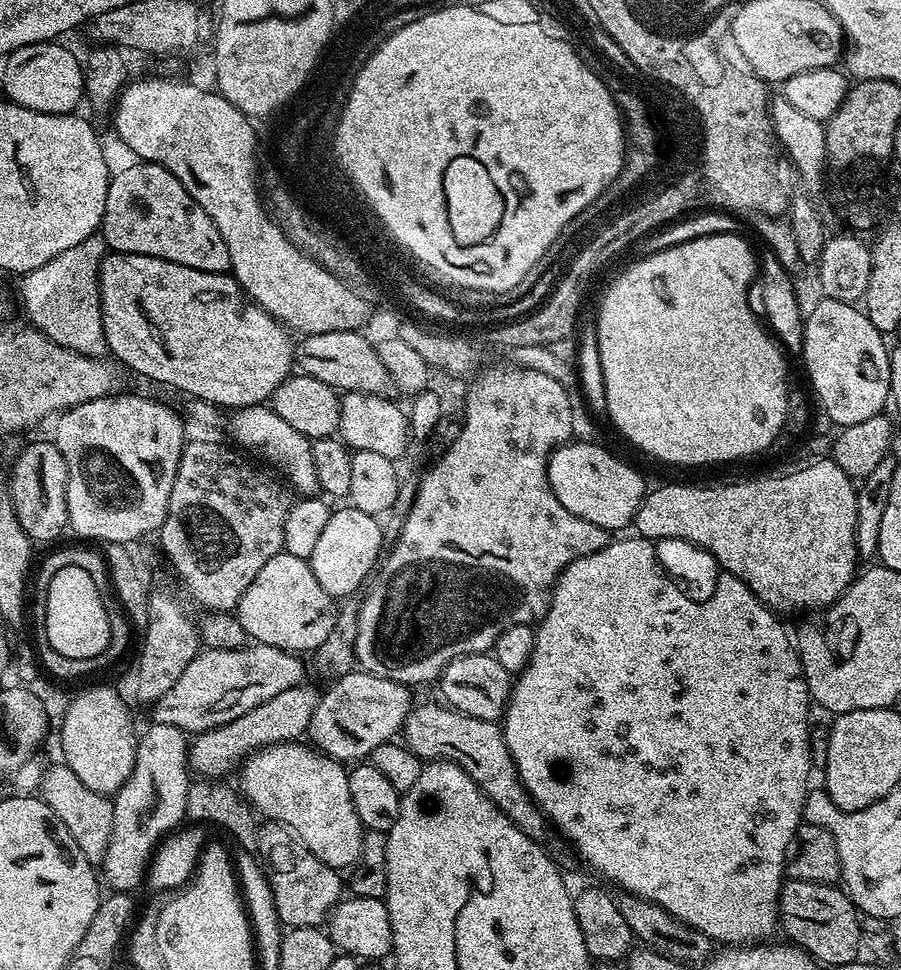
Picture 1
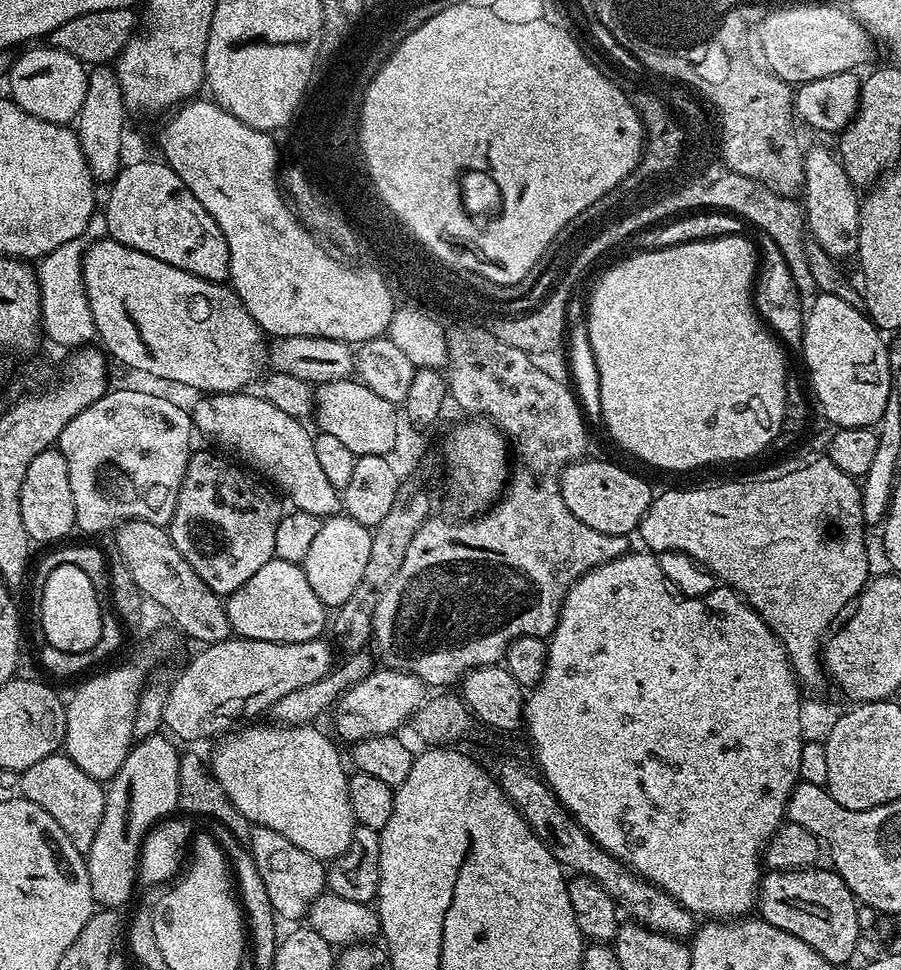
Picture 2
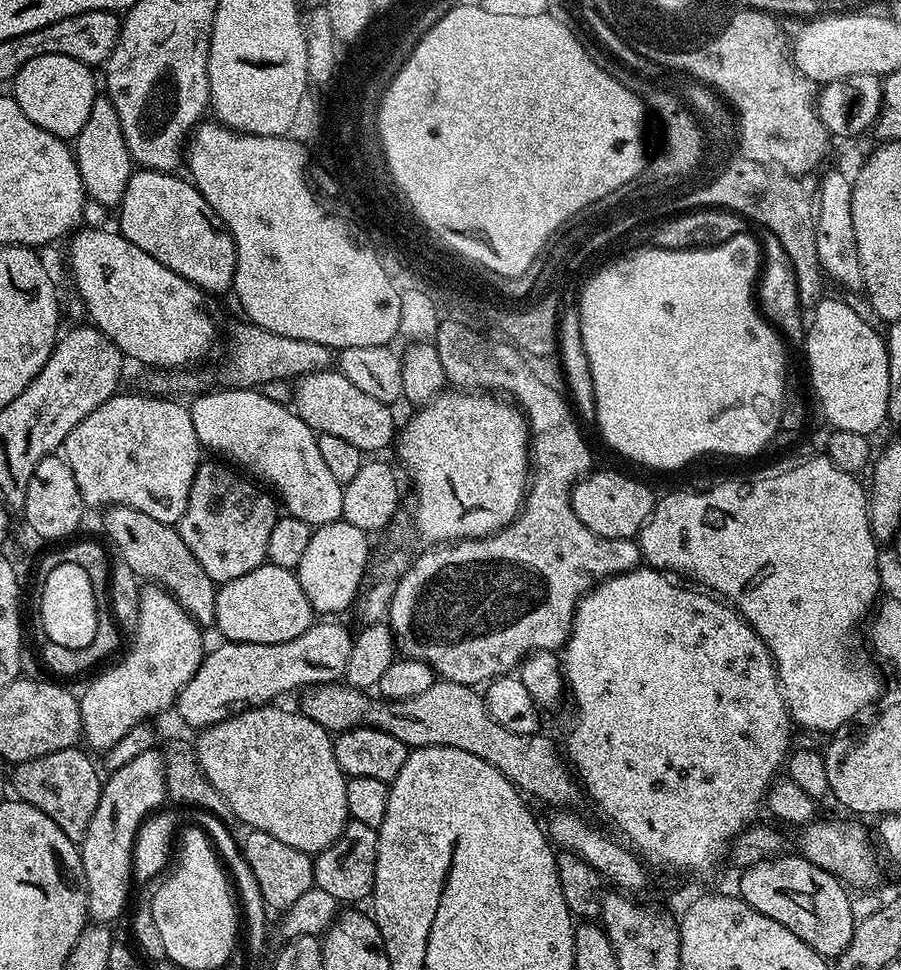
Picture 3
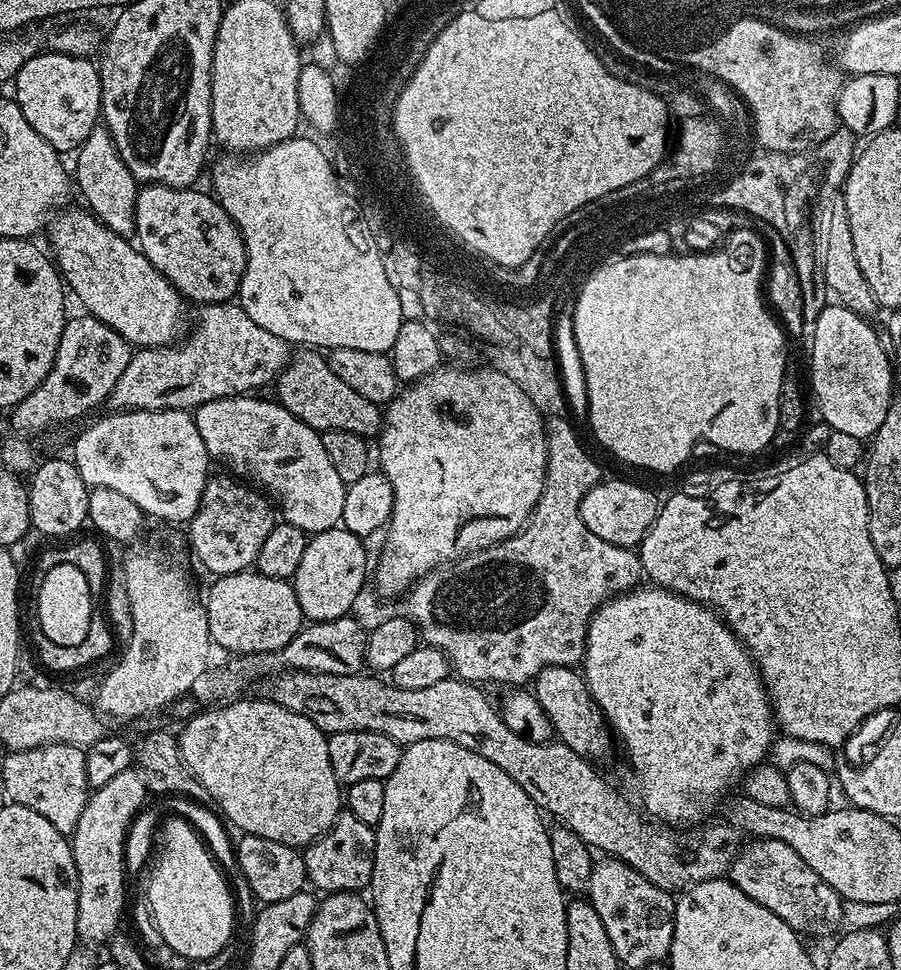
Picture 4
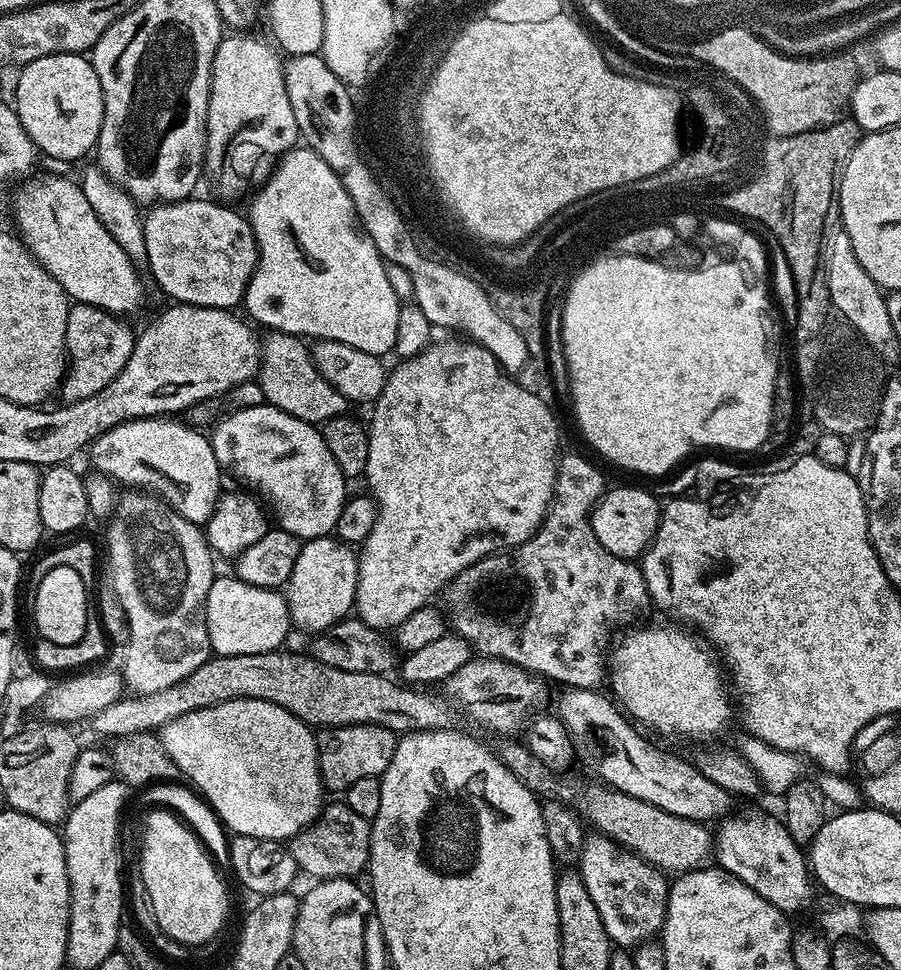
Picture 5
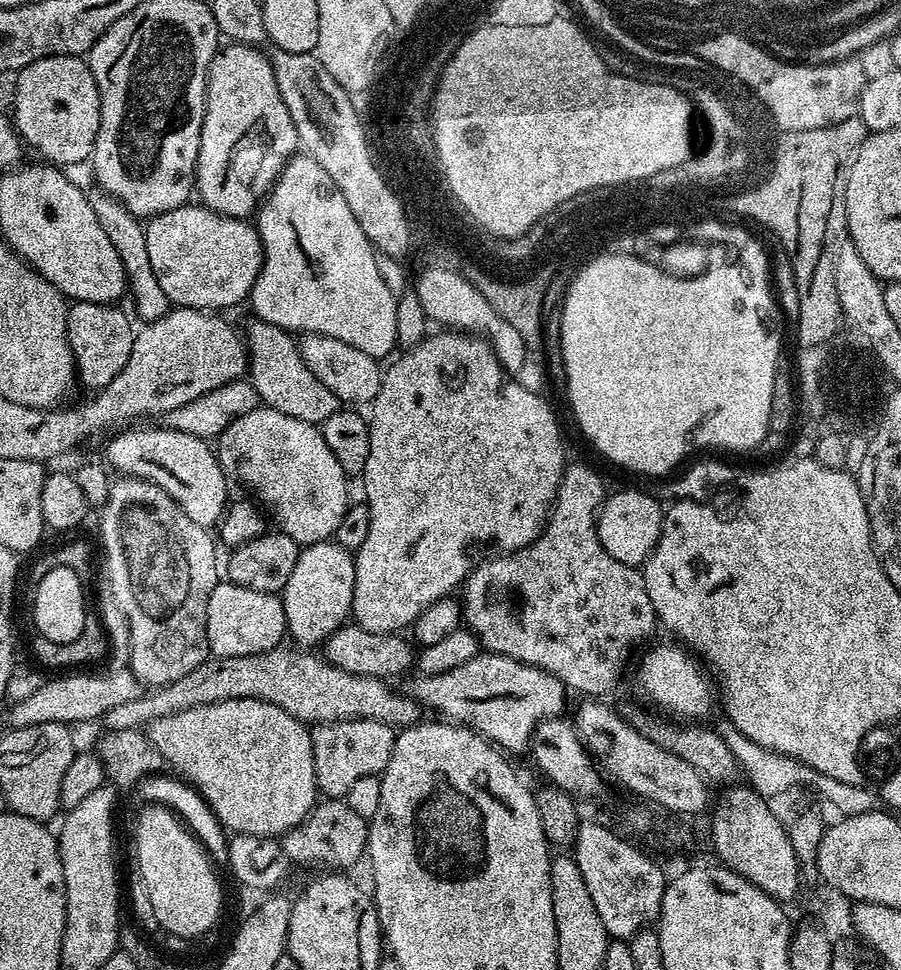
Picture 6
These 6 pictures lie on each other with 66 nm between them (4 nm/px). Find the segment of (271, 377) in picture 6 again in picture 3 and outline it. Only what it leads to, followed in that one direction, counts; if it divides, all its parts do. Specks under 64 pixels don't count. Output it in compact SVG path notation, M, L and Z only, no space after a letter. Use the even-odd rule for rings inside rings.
M338 370L311 372L299 377L292 389L292 404L296 416L302 418L302 422L306 422L306 426L310 426L313 432L346 438L346 442L354 442L354 446L358 446L358 450L365 454L380 454L391 440L393 443L394 433L398 428L398 424L392 421L393 409L389 405L378 402L378 398L370 398L370 394L362 394L362 390L358 390L358 386L354 386L354 382L350 382L350 378L346 378Z

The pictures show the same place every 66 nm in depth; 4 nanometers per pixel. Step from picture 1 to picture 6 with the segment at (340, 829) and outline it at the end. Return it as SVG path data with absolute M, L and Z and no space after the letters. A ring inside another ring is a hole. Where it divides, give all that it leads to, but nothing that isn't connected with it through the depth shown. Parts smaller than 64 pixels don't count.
M231 700L230 702L214 702L206 706L194 706L190 710L182 710L174 714L166 714L162 718L153 720L147 725L146 734L154 746L163 754L165 761L177 768L179 775L188 784L193 785L199 792L217 819L229 833L245 832L246 834L258 834L259 836L271 836L279 838L285 832L289 832L294 826L302 823L312 812L318 803L318 789L316 786L316 771L314 770L314 750L312 749L312 734L303 720L295 720L286 710L274 706L270 702L261 700Z

